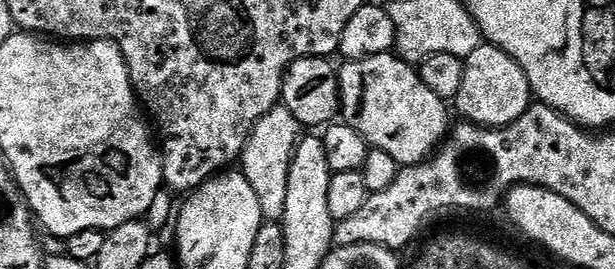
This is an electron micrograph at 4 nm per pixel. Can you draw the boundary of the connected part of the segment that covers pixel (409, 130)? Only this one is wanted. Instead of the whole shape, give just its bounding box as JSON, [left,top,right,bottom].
[339,58,449,166]

